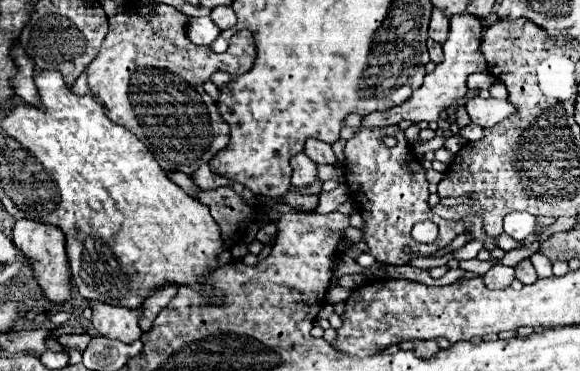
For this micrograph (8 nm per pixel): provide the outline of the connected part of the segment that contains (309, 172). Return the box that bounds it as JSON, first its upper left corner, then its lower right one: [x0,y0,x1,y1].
[291,153,317,189]

